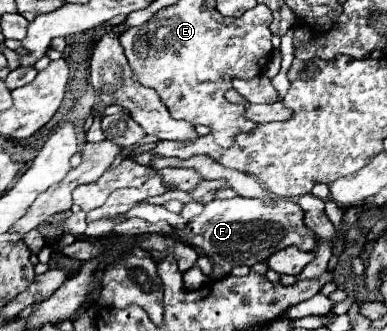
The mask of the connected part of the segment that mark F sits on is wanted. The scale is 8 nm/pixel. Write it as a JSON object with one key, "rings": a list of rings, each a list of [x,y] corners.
{"rings":[[[243,197],[211,201],[205,205],[201,215],[197,215],[183,229],[177,229],[175,235],[179,241],[201,249],[215,265],[217,277],[229,275],[229,271],[237,265],[251,267],[259,261],[267,261],[269,255],[289,245],[295,245],[301,251],[313,251],[317,245],[317,237],[303,223],[301,207],[287,199],[275,199],[275,203],[269,205],[265,205],[261,199]]]}

